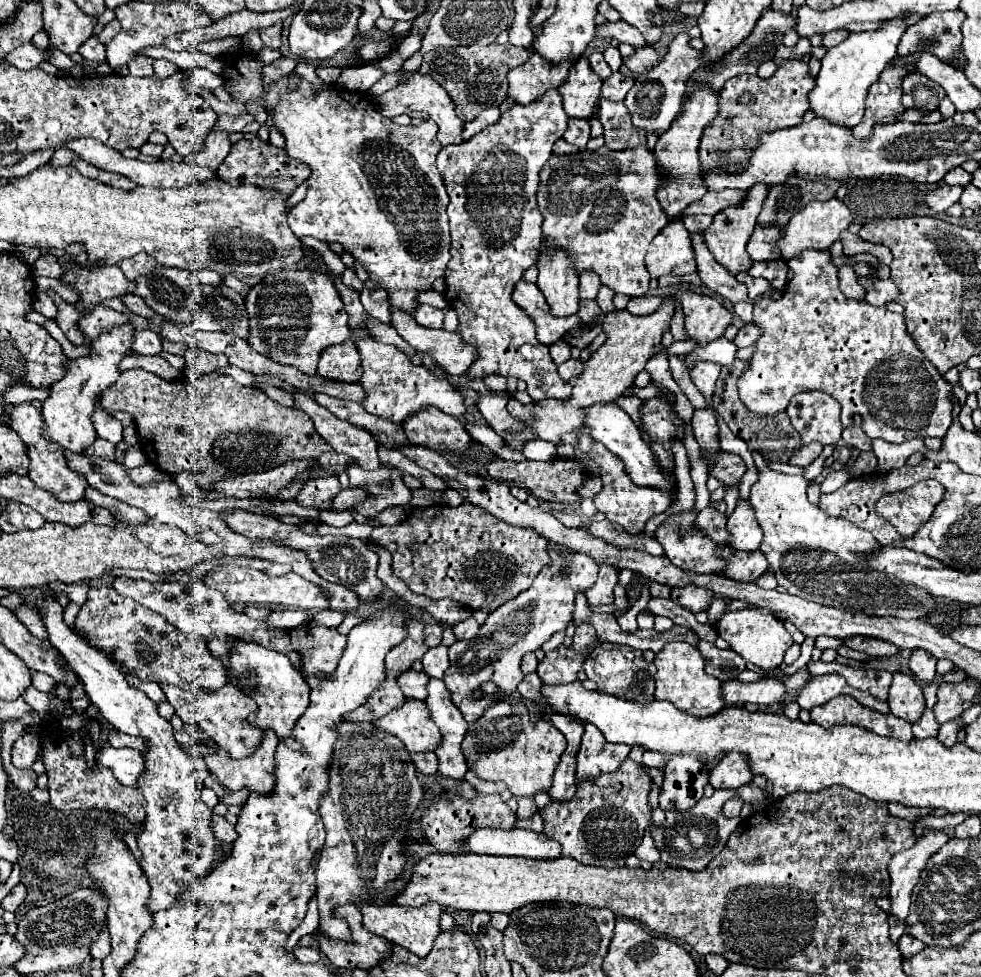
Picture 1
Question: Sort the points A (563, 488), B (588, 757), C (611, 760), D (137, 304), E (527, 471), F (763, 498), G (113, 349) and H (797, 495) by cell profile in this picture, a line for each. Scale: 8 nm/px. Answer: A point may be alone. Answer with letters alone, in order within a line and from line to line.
A E
B C
D
F H
G

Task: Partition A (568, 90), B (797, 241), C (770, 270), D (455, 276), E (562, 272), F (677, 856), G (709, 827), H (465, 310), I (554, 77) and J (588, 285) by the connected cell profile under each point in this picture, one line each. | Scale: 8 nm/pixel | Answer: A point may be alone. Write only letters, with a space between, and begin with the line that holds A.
A
B
C
D H
E
F G
I
J

